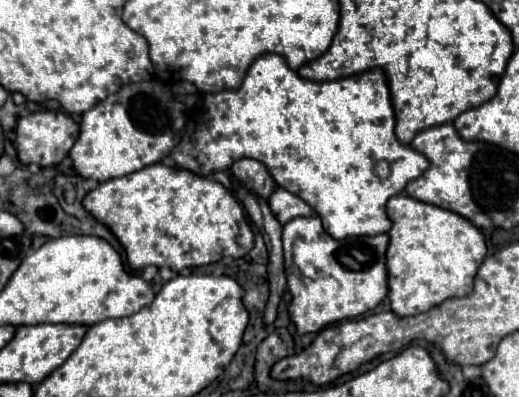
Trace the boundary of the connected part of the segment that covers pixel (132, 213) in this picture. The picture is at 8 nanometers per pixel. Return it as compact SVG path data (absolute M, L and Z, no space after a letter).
M153 164L129 176L99 184L83 198L83 208L117 236L127 252L127 262L133 270L157 266L179 272L191 266L207 266L221 260L223 256L243 258L253 248L253 232L243 216L243 208L225 186L167 164Z

